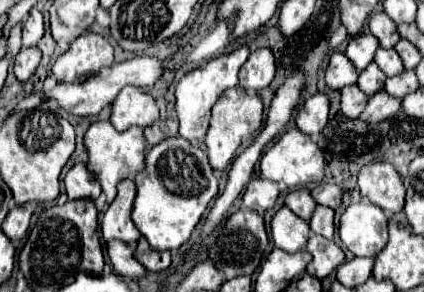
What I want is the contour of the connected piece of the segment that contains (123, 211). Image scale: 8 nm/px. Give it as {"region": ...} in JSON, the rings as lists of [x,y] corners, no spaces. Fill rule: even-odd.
{"region":[[[131,178],[121,180],[117,184],[117,196],[109,204],[109,210],[105,212],[103,222],[101,222],[105,240],[119,238],[125,242],[137,242],[141,238],[141,234],[137,232],[137,228],[131,220],[133,200],[135,200],[135,182]]]}

